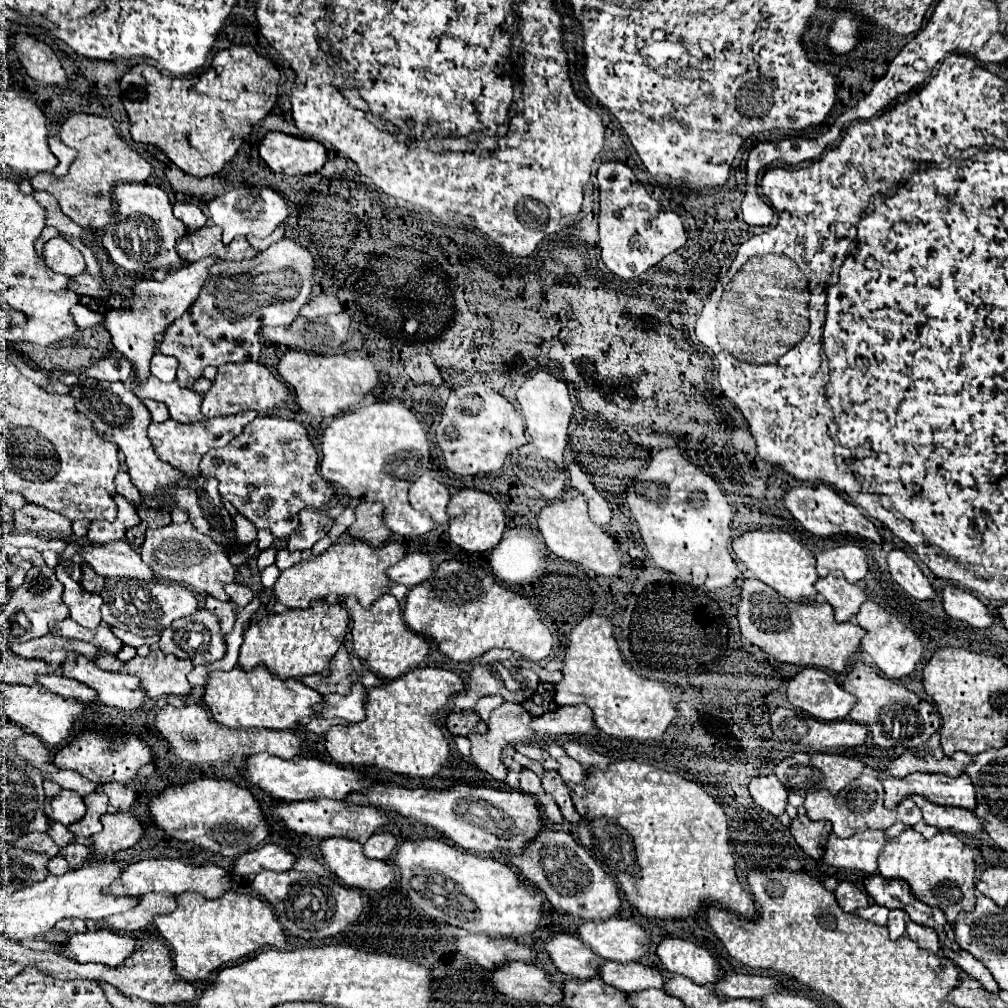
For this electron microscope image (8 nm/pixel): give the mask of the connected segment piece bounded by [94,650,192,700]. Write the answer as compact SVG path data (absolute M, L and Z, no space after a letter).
M150 650L148 656L134 656L128 662L118 660L114 654L98 654L96 656L96 666L100 666L102 670L110 670L110 672L124 672L124 674L132 674L140 678L140 686L146 692L148 698L162 698L162 696L170 696L170 694L178 694L178 696L186 696L190 692L190 682L188 682L188 672L192 670L192 662L190 660L180 660L172 654L164 654L162 650Z

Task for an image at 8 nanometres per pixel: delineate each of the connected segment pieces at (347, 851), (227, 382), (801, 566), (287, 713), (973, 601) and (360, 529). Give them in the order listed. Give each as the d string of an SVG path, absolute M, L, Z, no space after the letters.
M324 838L318 850L328 864L330 872L336 874L346 886L362 890L382 890L394 880L394 870L388 862L366 858L362 846L348 838Z
M244 362L244 364L226 364L218 368L218 376L214 386L206 392L204 396L204 416L214 418L214 416L234 416L240 412L260 412L260 410L272 410L280 408L288 402L290 398L290 388L280 382L270 370L258 362Z
M752 530L742 536L738 536L732 542L734 554L744 562L744 566L762 582L766 582L770 588L774 588L778 594L786 596L794 602L814 602L818 592L814 588L818 574L816 574L816 560L810 550L806 550L798 540L794 540L786 532L764 532L764 530Z
M256 666L252 672L242 672L240 668L230 672L212 672L206 680L204 702L208 704L214 720L226 728L296 730L302 720L316 716L314 706L322 706L324 698L300 680L280 680L264 666Z
M946 586L942 592L942 600L944 600L944 610L948 616L968 622L974 628L990 628L996 620L990 608L966 590Z
M360 502L356 506L356 522L348 528L348 532L362 542L372 546L380 546L388 540L390 530L382 522L382 504L380 502Z

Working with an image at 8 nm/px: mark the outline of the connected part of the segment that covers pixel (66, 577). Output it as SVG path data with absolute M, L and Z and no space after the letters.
M62 558L58 562L58 566L56 566L56 576L64 584L64 596L62 596L62 600L68 606L72 620L76 620L80 626L96 628L100 624L102 598L96 596L96 594L92 594L92 592L86 592L82 588L82 584L76 582L72 578L72 574L66 570L70 566L72 566L70 558Z

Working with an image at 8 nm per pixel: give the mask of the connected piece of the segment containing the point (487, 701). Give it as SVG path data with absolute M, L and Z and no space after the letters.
M484 696L484 698L476 704L476 712L478 712L478 714L480 714L480 718L486 722L486 720L490 718L492 710L494 710L494 708L498 708L502 702L504 702L504 698L502 698L502 696Z

